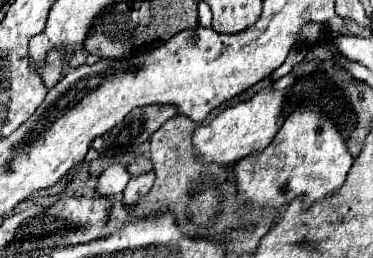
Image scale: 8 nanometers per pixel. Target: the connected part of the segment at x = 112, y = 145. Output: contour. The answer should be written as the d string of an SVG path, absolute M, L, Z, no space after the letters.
M146 106L136 108L128 114L126 120L122 120L114 130L106 134L106 158L112 162L122 162L126 156L138 150L142 142L146 142L166 120L170 120L176 114L176 108L172 106Z

